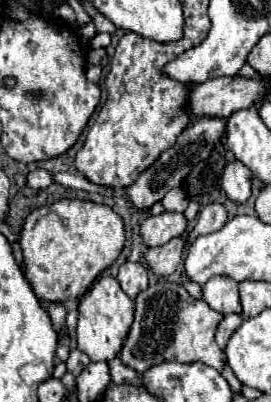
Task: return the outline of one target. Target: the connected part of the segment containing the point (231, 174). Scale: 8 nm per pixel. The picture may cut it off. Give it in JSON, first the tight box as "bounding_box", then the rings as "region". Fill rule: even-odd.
{"bounding_box":[221,160,251,202],"region":[[[239,160],[229,162],[221,174],[221,188],[229,200],[247,202],[251,196],[251,170]]]}

